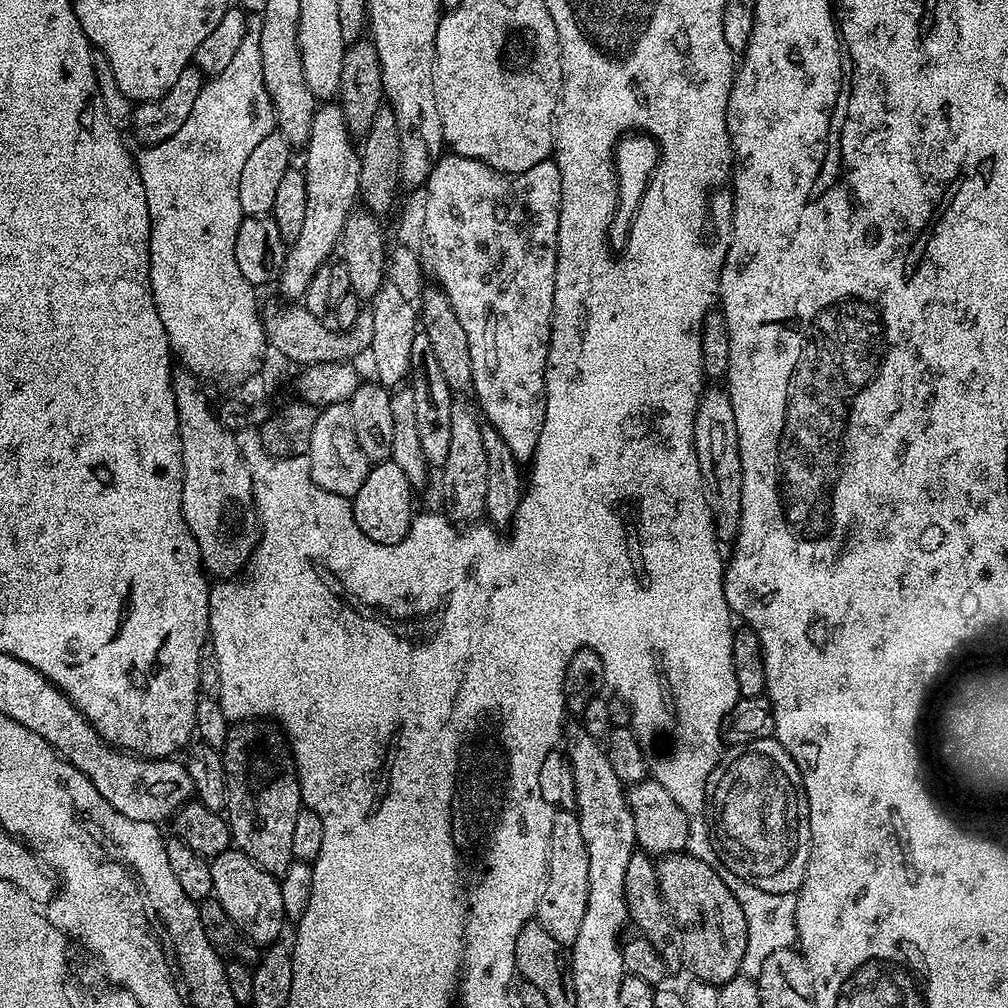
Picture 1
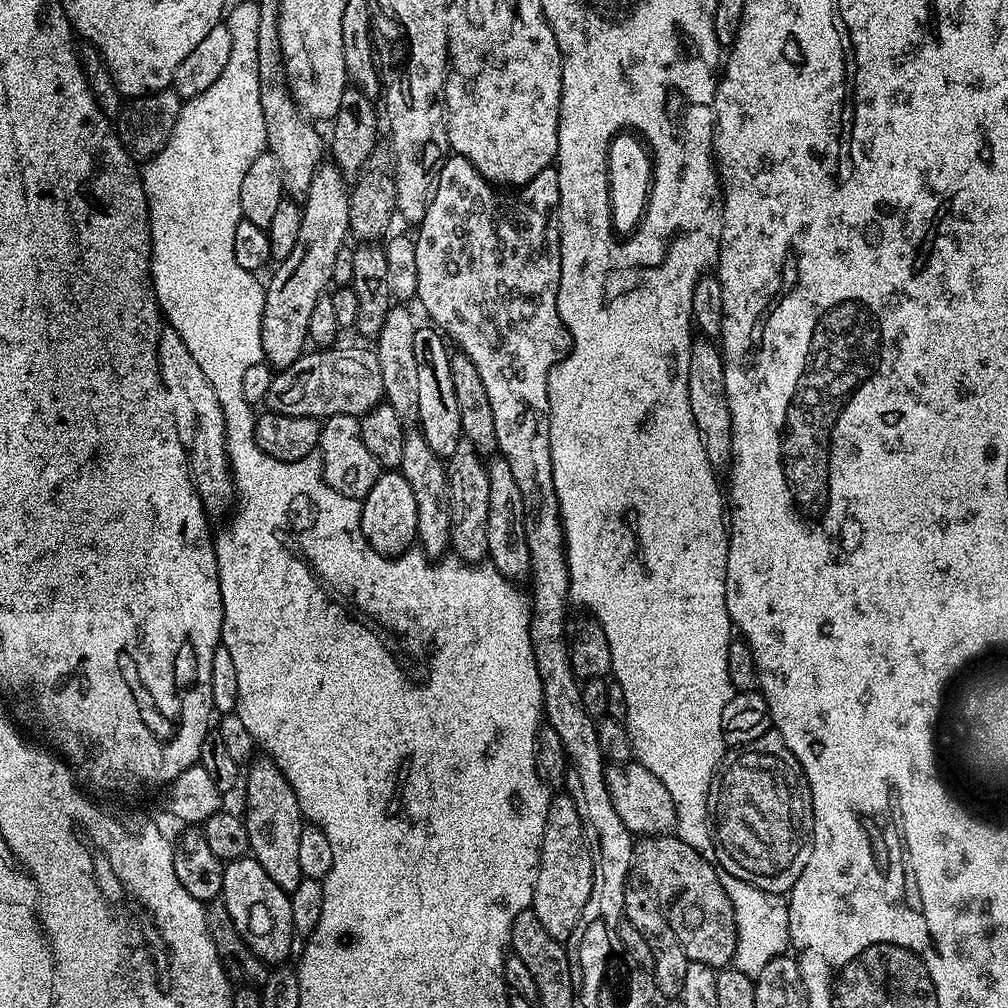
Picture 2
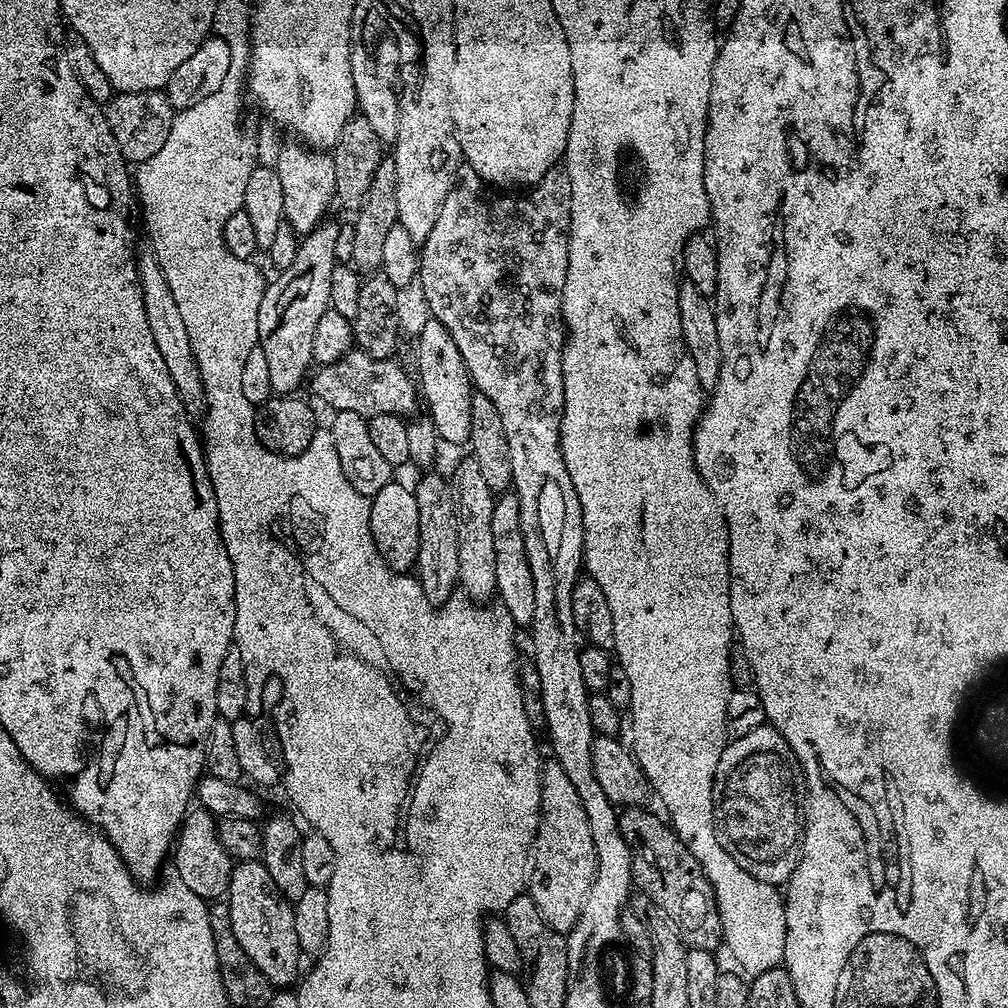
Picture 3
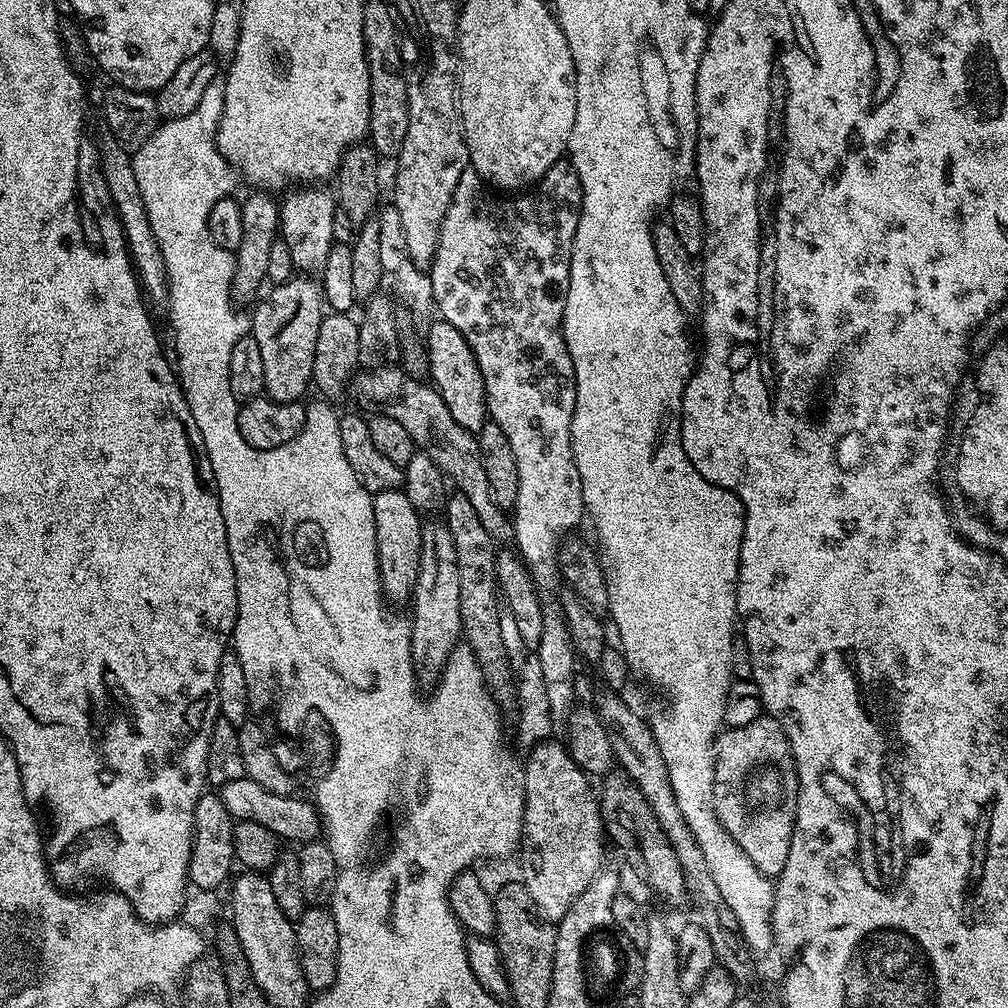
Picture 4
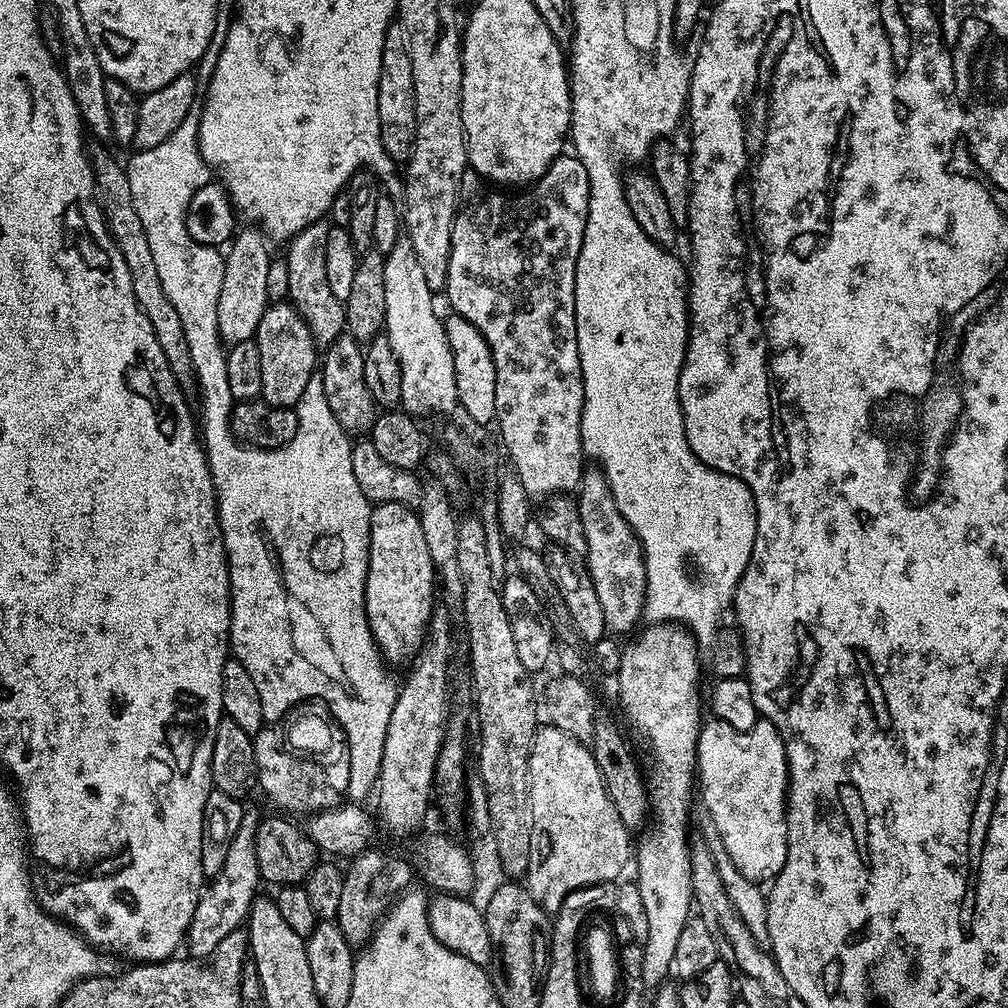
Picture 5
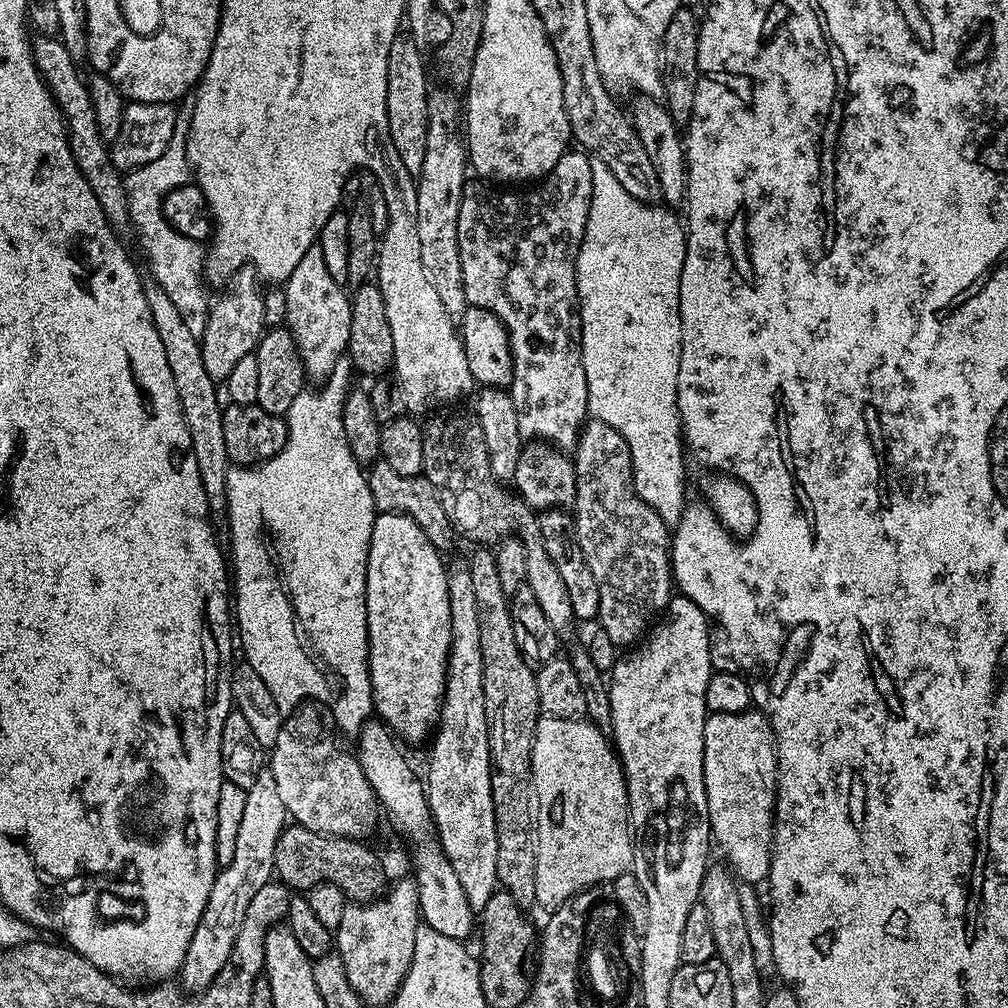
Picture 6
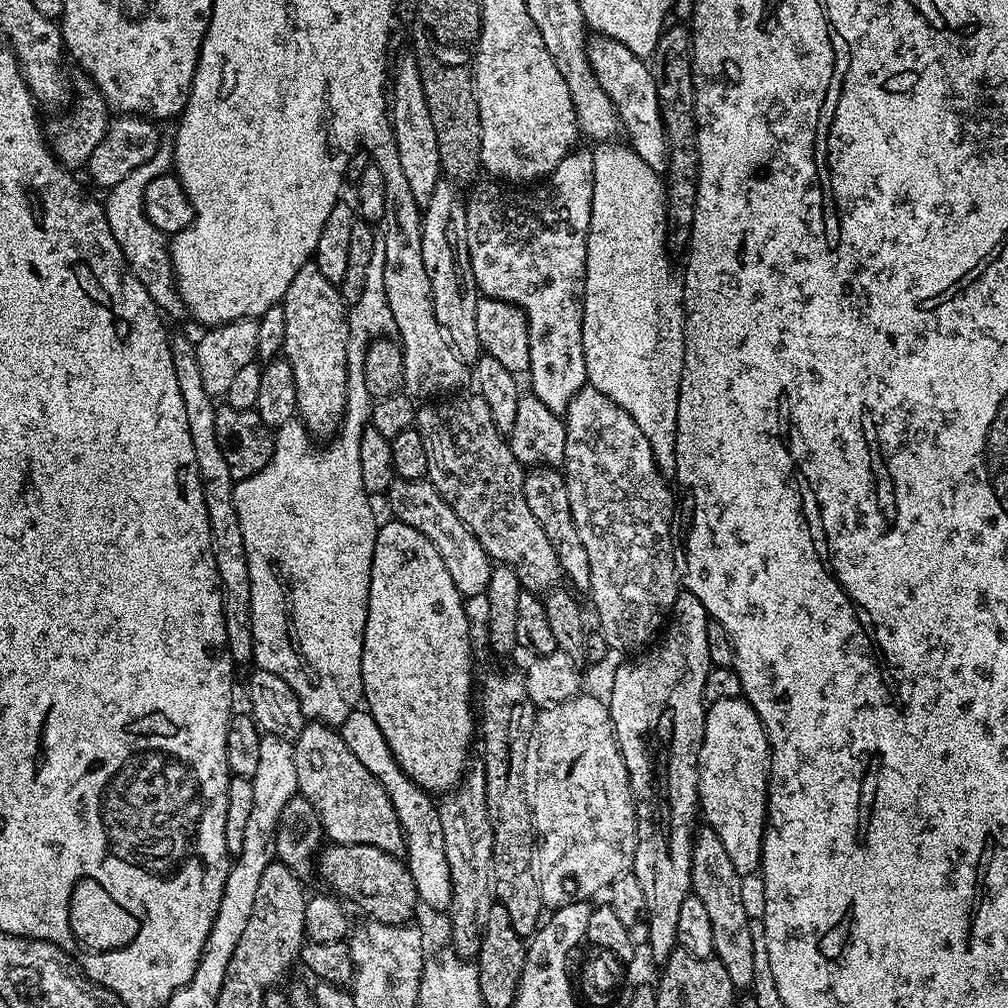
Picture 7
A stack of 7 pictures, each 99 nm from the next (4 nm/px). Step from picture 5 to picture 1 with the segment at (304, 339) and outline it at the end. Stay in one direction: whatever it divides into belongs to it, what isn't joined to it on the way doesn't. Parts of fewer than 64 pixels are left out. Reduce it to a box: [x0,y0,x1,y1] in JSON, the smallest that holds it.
[278,102,360,301]

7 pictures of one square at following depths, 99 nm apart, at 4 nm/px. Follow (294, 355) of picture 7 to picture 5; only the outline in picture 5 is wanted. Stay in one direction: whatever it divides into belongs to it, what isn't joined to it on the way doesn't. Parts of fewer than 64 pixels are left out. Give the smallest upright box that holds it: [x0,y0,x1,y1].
[286,222,345,345]

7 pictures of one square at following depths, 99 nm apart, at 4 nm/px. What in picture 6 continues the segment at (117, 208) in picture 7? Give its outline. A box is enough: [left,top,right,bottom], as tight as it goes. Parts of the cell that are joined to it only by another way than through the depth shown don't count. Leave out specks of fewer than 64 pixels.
[124,98,210,337]

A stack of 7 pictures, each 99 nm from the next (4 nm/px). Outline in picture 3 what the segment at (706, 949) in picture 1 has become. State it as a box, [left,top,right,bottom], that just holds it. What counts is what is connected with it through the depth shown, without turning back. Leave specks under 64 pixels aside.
[619,806,722,949]

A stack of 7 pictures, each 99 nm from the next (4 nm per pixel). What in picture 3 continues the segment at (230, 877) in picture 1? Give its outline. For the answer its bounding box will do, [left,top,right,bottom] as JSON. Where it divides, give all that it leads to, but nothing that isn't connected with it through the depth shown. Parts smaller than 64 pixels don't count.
[226,859,302,989]

